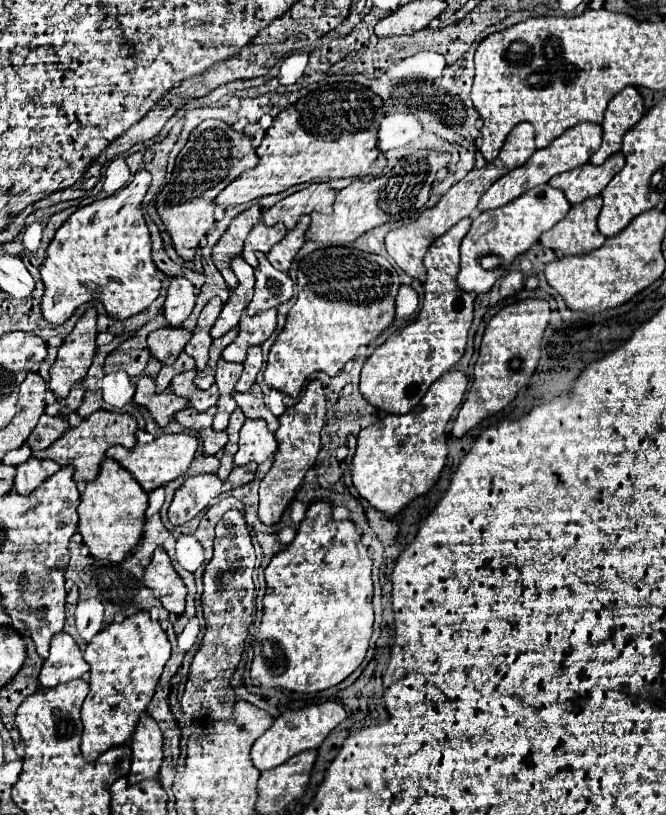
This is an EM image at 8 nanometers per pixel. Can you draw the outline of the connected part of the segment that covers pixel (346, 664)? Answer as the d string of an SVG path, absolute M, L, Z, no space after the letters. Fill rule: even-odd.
M315 501L307 507L295 539L265 569L267 593L251 665L255 685L315 693L341 683L361 665L373 627L371 565L373 561L361 543L361 535L355 533L353 521L335 521L333 507L327 501Z

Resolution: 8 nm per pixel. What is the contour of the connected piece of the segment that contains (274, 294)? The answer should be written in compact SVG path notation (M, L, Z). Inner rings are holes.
M257 253L259 267L255 269L255 295L247 305L247 313L255 315L263 309L275 309L293 295L293 281L287 273L277 271L265 253Z

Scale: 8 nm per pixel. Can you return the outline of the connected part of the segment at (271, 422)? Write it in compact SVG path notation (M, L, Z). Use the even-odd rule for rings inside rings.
M255 383L247 393L239 393L235 391L233 393L233 399L237 401L237 405L243 409L245 417L247 419L265 419L267 425L269 425L269 431L275 433L277 431L277 417L269 411L269 407L265 405L263 401L263 393L261 393L261 387Z

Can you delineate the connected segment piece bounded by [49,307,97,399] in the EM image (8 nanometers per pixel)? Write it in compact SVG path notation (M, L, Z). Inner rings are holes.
M91 307L77 321L75 329L65 337L59 347L59 355L51 367L49 389L57 395L57 399L65 399L73 387L73 383L81 381L93 361L97 343L97 311Z

